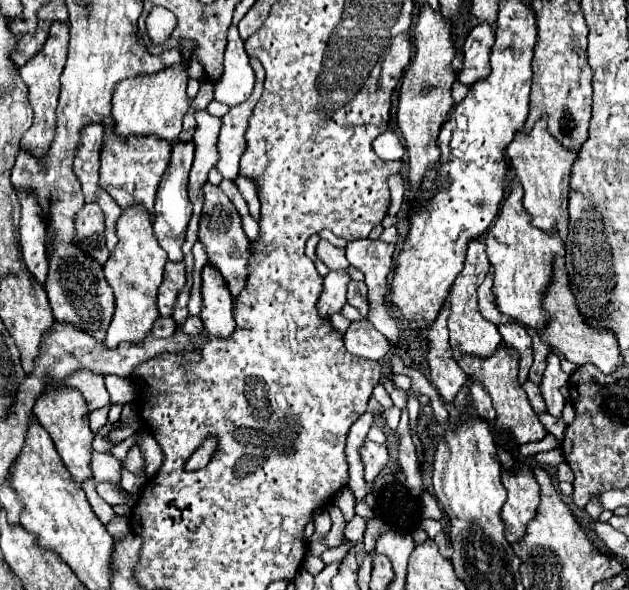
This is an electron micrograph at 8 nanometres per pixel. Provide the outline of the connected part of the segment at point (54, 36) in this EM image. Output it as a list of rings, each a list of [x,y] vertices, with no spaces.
[[[54,22],[42,50],[32,60],[28,60],[28,64],[24,64],[20,68],[20,76],[28,86],[28,100],[34,110],[34,122],[32,122],[30,130],[24,134],[20,144],[22,144],[22,148],[30,150],[32,156],[36,156],[36,158],[46,156],[52,136],[54,136],[54,130],[56,130],[56,104],[58,104],[58,96],[60,96],[60,72],[64,68],[66,54],[68,54],[68,34],[64,34],[62,22]]]

